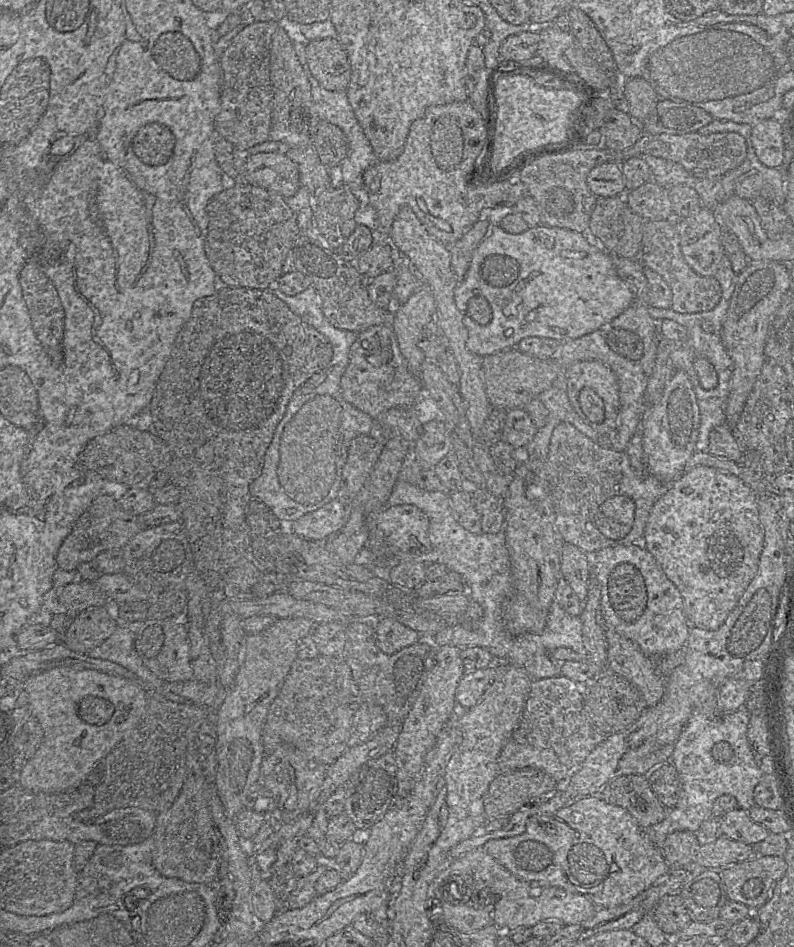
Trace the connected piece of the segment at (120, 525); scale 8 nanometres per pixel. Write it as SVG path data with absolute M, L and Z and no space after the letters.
M101 494L77 519L61 544L56 556L58 567L65 571L76 570L81 563L94 560L101 552L122 549L137 533L147 527L138 516L125 511L114 497Z

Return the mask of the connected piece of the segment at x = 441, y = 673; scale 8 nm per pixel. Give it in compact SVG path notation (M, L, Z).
M456 646L436 647L436 663L429 672L417 700L403 721L393 749L397 764L398 798L406 797L416 785L426 754L435 745L438 735L456 708L456 690L465 674L460 652L461 648Z

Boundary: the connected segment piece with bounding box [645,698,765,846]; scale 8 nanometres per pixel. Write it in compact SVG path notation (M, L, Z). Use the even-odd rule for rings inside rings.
M709 698L693 711L670 758L679 776L679 800L673 808L667 809L664 820L645 829L655 845L659 846L669 834L676 831L698 832L701 824L712 817L714 801L721 795L735 797L738 807L745 810L755 805L753 792L765 773L756 762L747 739L751 715L745 705L733 713L721 714L716 698ZM720 741L727 741L733 749L733 758L729 763L721 763L713 755L713 746Z

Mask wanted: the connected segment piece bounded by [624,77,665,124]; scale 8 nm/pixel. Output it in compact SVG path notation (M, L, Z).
M635 77L627 80L624 96L628 101L629 115L641 124L654 111L661 99L652 86L643 78Z

